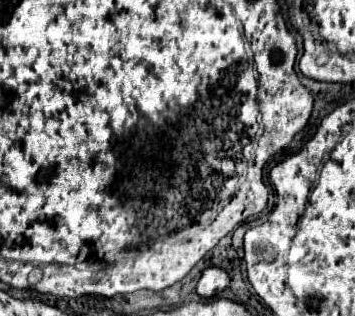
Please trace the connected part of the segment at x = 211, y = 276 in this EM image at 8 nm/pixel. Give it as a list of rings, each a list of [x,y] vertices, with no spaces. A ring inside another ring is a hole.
[[[209,266],[209,268],[205,268],[205,272],[197,284],[197,294],[211,298],[211,296],[223,292],[229,286],[229,282],[231,282],[231,278],[229,278],[227,270],[223,270],[219,266]]]

